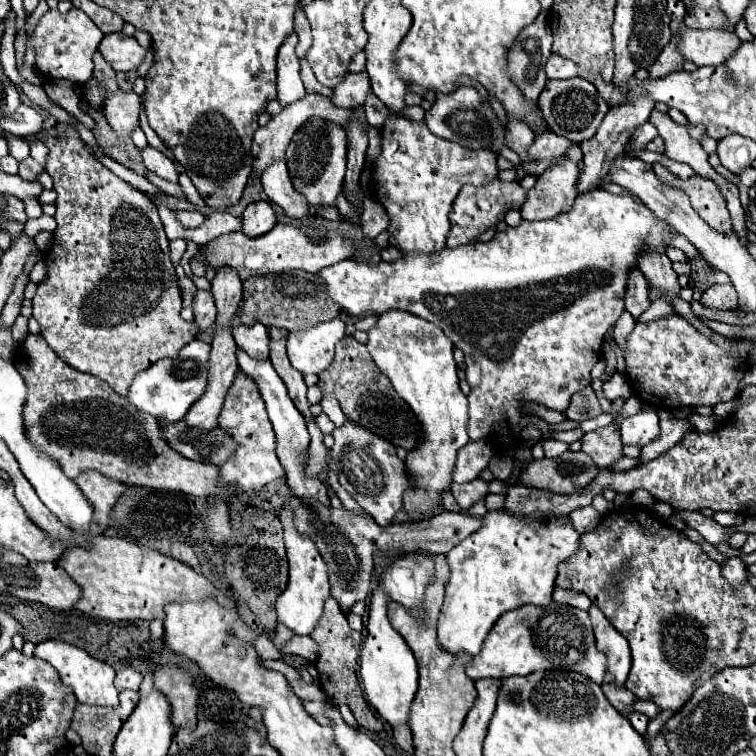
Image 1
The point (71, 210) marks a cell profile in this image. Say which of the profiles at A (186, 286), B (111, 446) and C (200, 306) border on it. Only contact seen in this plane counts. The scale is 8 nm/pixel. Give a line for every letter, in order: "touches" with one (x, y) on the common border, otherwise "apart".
A: touches (179, 292)
B: touches (78, 369)
C: touches (196, 325)

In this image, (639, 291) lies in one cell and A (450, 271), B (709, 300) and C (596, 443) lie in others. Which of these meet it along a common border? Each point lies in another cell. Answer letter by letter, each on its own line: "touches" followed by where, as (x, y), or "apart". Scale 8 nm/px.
A: touches (626, 287)
B: apart
C: apart

